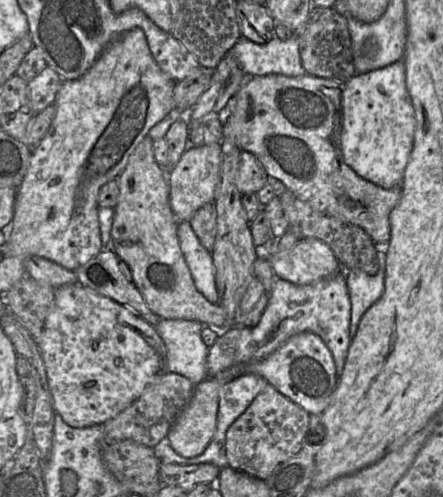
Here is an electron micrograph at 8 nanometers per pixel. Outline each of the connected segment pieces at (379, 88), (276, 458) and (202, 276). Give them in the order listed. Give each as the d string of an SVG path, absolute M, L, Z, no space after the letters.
M403 59L374 71L355 74L345 82L340 145L345 163L362 178L385 189L400 186L413 148L415 128L415 113L406 88Z
M267 383L226 433L228 466L262 480L267 479L278 465L301 451L309 422L307 411Z
M189 222L178 223L178 238L197 290L212 304L219 301L212 256L200 243Z

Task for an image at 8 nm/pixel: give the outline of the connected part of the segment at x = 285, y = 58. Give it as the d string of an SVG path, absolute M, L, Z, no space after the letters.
M297 35L287 40L273 37L264 44L240 37L227 53L239 62L247 75L246 80L267 74L281 74L288 77L306 74L300 58Z

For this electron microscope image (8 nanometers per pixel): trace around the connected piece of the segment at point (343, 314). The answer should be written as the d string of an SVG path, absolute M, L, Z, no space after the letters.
M342 271L325 280L309 285L296 285L276 278L260 321L254 327L227 327L209 348L202 340L203 324L191 320L160 319L155 329L166 347L167 372L186 377L196 386L207 377L238 363L261 360L284 345L292 336L312 332L321 337L332 353L336 373L340 378L348 355L350 337L351 301Z

